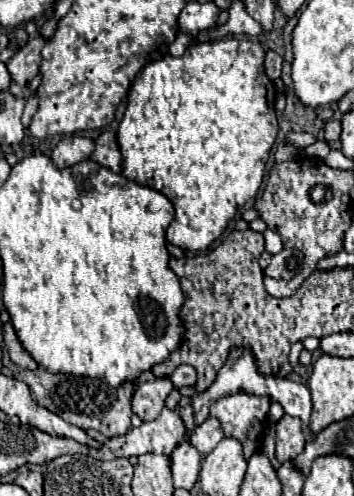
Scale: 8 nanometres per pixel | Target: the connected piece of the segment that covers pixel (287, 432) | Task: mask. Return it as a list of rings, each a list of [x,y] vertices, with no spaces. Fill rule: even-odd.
[[[282,416],[282,420],[276,426],[276,458],[280,462],[294,460],[306,444],[304,432],[302,432],[302,422],[292,416]]]

